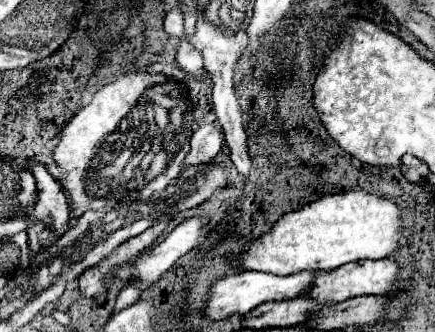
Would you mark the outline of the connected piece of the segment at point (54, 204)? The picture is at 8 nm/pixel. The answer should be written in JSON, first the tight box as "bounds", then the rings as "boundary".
{"bounds":[25,160,69,252],"boundary":[[[27,160],[29,172],[37,182],[37,204],[25,216],[37,216],[37,224],[29,224],[29,248],[33,252],[51,246],[69,228],[69,208],[61,184],[35,160]]]}

